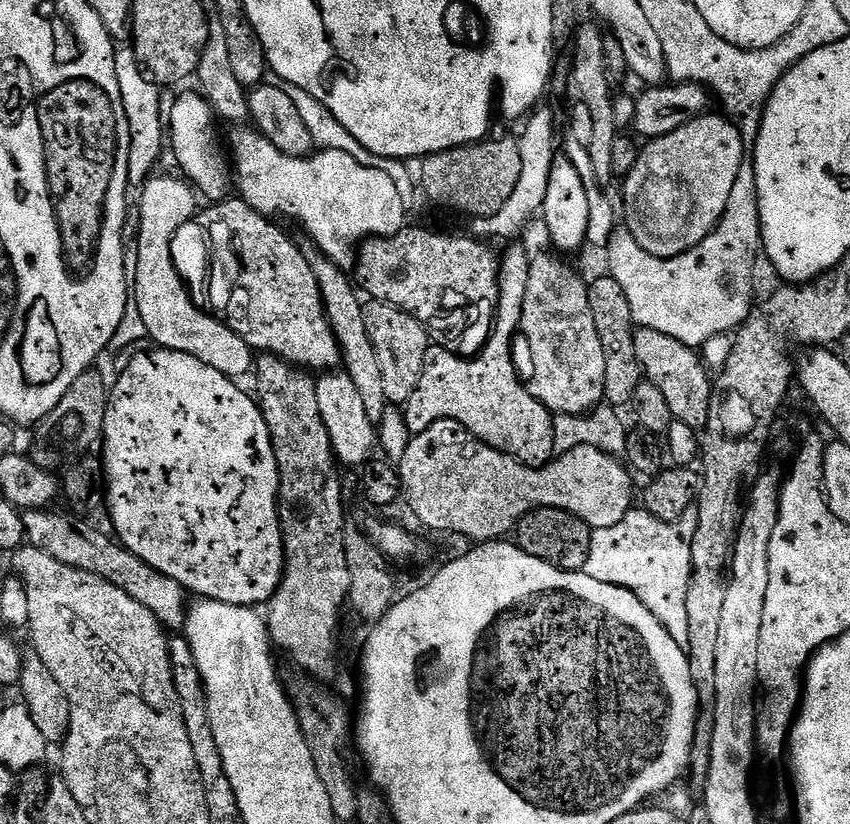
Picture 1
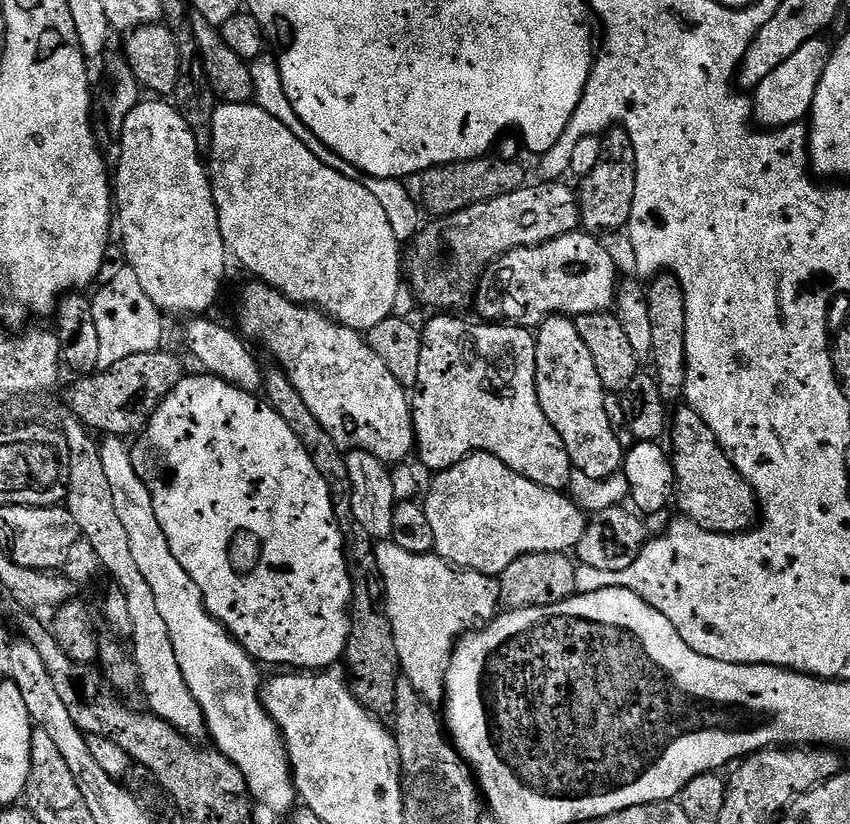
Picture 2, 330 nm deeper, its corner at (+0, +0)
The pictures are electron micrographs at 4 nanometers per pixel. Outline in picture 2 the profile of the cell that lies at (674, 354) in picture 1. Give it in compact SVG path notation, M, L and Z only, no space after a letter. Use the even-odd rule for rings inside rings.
M681 406L670 416L670 436L672 432L672 448L670 457L675 476L674 504L680 507L680 512L697 528L704 528L707 532L721 532L722 534L736 535L738 532L747 532L758 520L758 497L756 491L742 478L740 471L730 462L730 458L722 450L718 438L714 438L714 430L702 422L695 408Z

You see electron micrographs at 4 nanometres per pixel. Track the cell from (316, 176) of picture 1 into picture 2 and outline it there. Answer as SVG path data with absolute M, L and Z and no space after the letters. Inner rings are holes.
M255 102L246 104L221 103L217 107L212 123L210 155L212 155L212 164L210 160L212 193L218 210L218 226L222 230L224 247L231 255L232 252L236 255L237 262L246 271L256 275L253 277L259 283L269 284L295 304L319 308L327 316L332 317L339 324L343 324L345 328L367 330L378 326L378 322L382 322L387 316L392 315L394 298L402 286L402 242L398 238L394 238L394 229L390 227L390 222L386 218L386 210L382 210L378 198L374 198L374 194L370 194L370 190L366 190L363 182L359 179L351 180L348 174L323 164L290 129L282 126L282 122L278 122L278 118L266 114L266 110L262 110L260 105Z

